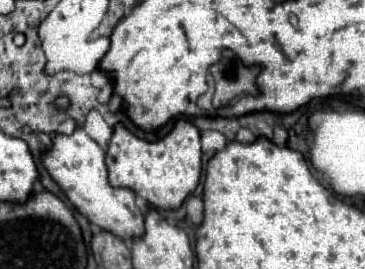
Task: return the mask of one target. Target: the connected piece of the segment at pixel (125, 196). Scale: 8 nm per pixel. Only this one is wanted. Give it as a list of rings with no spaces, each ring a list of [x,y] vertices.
[[[76,127],[72,135],[52,137],[52,147],[42,155],[42,163],[50,177],[60,185],[68,201],[94,225],[114,233],[120,239],[132,241],[144,235],[144,215],[136,207],[136,195],[130,189],[116,189],[108,183],[106,151],[86,135],[82,127]]]

